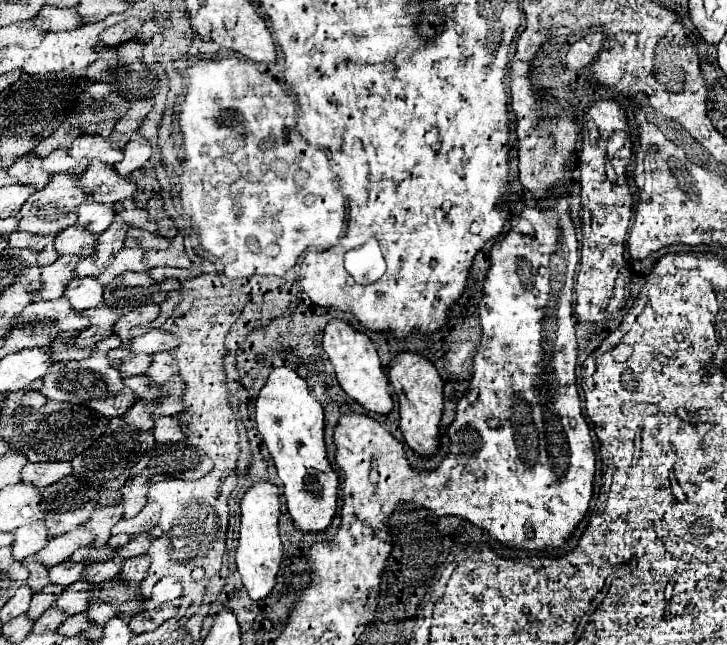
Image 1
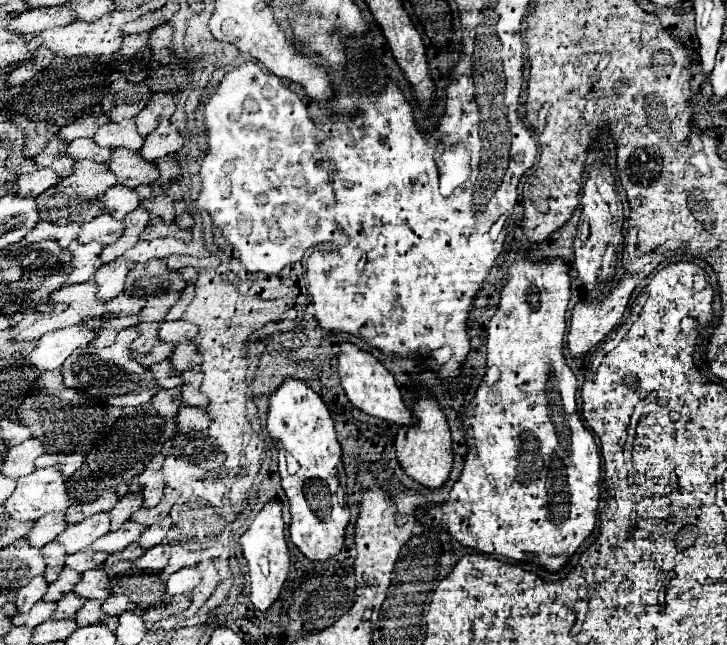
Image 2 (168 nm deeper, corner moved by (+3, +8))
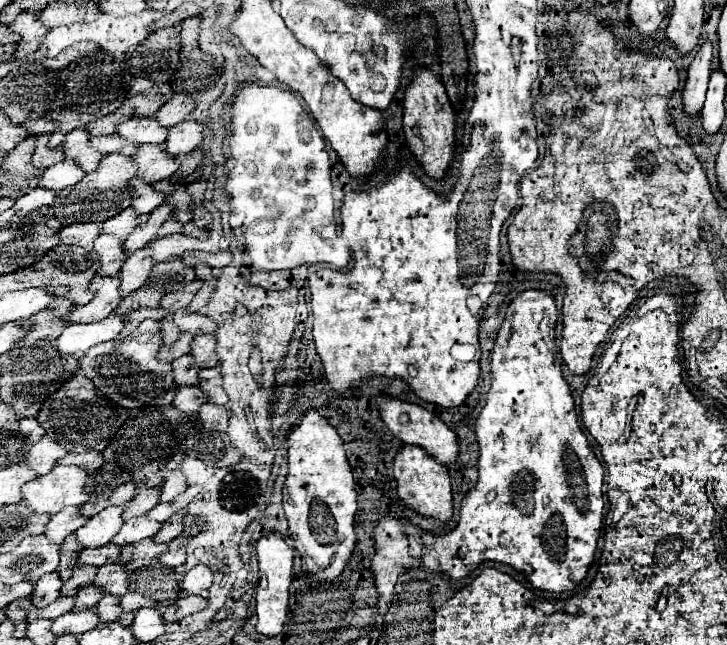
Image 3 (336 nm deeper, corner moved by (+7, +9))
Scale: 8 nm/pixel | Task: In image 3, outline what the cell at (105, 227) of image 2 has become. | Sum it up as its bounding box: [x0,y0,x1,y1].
[103,209,145,239]

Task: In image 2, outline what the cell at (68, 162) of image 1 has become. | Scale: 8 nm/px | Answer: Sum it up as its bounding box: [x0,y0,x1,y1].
[65,138,111,162]

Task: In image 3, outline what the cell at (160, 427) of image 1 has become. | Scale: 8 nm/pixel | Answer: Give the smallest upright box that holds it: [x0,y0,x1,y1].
[199,403,231,431]

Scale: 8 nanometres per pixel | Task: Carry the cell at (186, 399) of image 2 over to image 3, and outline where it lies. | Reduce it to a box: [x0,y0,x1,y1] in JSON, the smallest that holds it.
[199,369,229,405]

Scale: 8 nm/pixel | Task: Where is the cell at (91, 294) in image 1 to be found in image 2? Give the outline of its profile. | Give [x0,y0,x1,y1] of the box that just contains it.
[91,258,129,300]

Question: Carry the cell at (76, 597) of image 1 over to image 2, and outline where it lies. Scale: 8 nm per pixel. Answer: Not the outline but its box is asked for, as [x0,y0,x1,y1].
[73,568,109,600]

